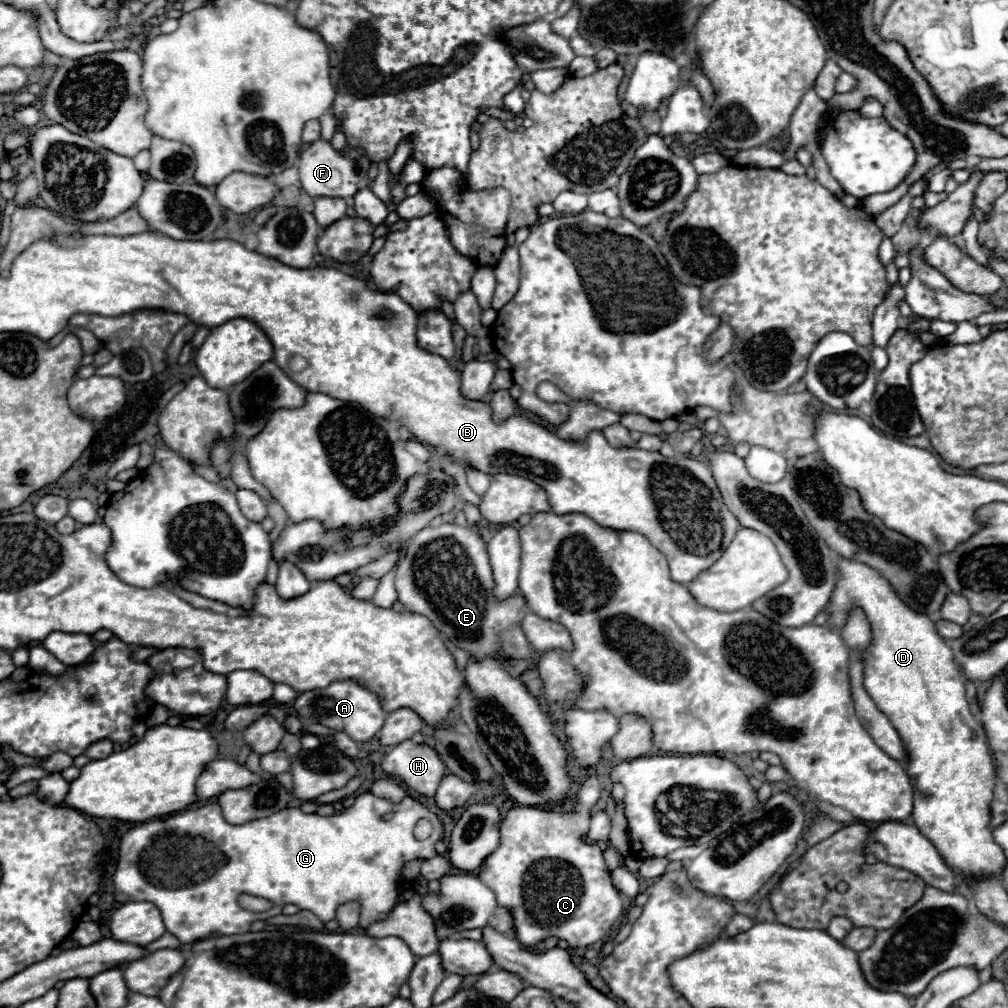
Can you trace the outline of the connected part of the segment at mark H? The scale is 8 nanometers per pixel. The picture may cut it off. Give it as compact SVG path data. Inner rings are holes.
M404 740L392 748L382 760L382 770L388 776L400 778L408 788L432 798L440 780L446 776L446 766L438 752L428 744L414 744Z

